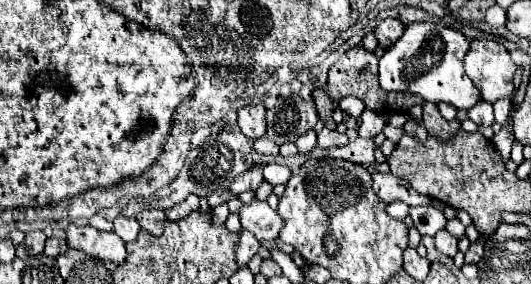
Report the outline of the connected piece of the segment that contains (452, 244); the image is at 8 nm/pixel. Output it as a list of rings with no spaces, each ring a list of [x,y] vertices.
[[[439,230],[439,234],[435,234],[435,248],[441,254],[453,258],[457,254],[457,238],[451,236],[447,230]]]

